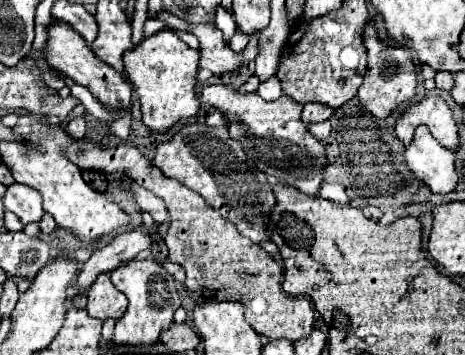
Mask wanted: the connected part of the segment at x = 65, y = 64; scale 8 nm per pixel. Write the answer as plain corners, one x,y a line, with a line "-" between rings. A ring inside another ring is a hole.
52,20
46,26
46,34
48,34
48,40
44,44
44,56
46,56
46,62
50,64
50,68
72,78
76,84
86,86
108,110
128,110
130,108
132,84
118,70
104,64
90,50
88,42
78,32
72,32
72,28
68,28
68,24
56,24
56,20

